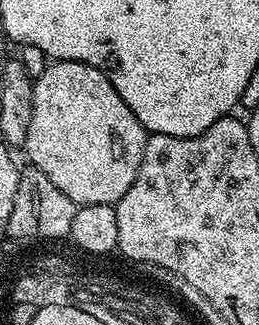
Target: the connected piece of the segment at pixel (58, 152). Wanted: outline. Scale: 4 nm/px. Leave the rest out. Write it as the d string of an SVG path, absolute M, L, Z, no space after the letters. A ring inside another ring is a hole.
M52 61L45 68L45 72L41 72L41 76L34 79L34 84L33 120L29 120L29 136L25 147L25 153L31 157L29 159L30 165L45 172L45 176L49 176L49 180L53 180L53 184L57 184L57 188L61 188L61 192L65 192L65 196L69 196L69 200L73 200L79 206L88 206L89 204L110 206L119 202L121 196L125 196L125 192L129 192L129 184L133 184L133 180L137 176L137 168L141 164L141 156L145 152L145 144L149 137L148 131L143 129L137 116L133 116L129 104L125 104L125 100L121 100L121 96L117 96L117 88L113 88L113 84L109 84L109 80L101 71L84 62Z

